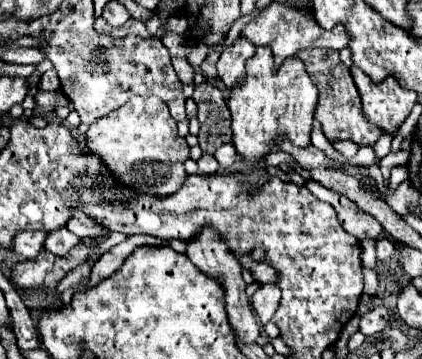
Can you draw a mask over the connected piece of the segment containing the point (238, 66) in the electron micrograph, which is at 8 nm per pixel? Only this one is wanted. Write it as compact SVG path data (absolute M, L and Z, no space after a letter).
M237 38L231 46L225 46L217 62L217 72L227 88L233 88L243 78L245 60L251 58L253 54L255 54L255 46L251 46L247 38Z

